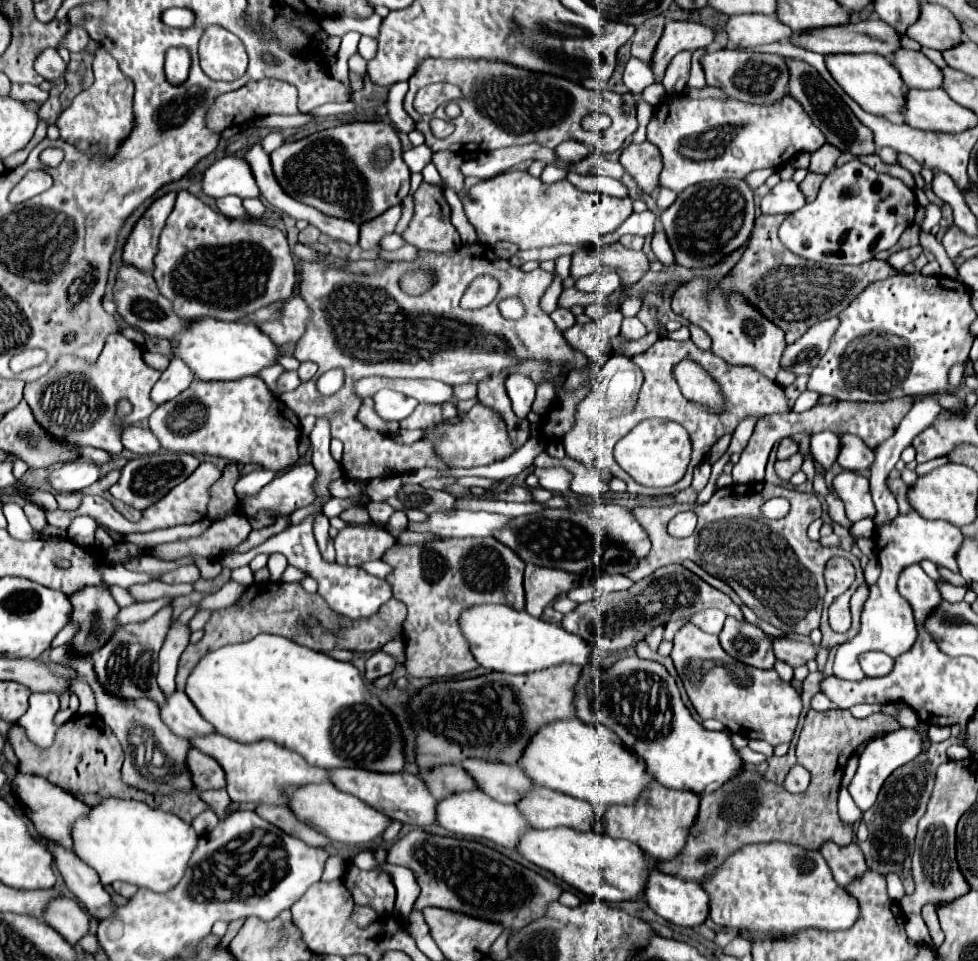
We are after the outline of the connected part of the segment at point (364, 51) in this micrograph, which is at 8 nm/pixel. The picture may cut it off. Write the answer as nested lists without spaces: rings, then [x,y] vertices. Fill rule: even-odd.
[[[362,36],[360,42],[358,42],[358,54],[360,54],[364,60],[372,60],[374,54],[376,54],[376,42],[374,42],[374,38]]]

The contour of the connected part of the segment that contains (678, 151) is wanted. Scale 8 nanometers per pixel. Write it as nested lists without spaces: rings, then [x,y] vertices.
[[[678,94],[654,110],[646,136],[658,146],[664,158],[658,186],[670,188],[676,194],[704,180],[746,178],[758,168],[780,168],[798,152],[814,152],[826,144],[822,130],[814,126],[808,114],[804,114],[804,108],[800,108],[800,102],[790,94],[768,106],[738,102],[736,98],[694,100]]]

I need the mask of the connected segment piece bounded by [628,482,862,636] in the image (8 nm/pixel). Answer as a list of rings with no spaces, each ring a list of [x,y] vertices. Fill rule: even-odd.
[[[768,482],[748,486],[718,488],[706,504],[668,504],[668,506],[638,506],[632,510],[638,522],[646,528],[652,540],[650,554],[628,572],[630,580],[650,576],[660,566],[682,564],[686,558],[706,568],[708,574],[728,582],[744,604],[762,620],[784,630],[786,634],[810,636],[820,626],[820,612],[826,594],[824,568],[832,556],[844,556],[854,562],[856,574],[862,574],[856,556],[842,548],[828,548],[808,538],[806,530],[822,514],[822,504],[814,494],[804,494],[774,486]],[[782,496],[790,502],[790,512],[782,520],[768,520],[760,514],[760,504],[768,498]],[[682,510],[694,510],[698,516],[696,532],[690,538],[672,538],[666,532],[670,518]]]

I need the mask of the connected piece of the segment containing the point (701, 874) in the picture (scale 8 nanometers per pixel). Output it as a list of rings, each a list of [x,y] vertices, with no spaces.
[[[810,710],[804,718],[804,726],[795,748],[798,764],[812,774],[808,790],[804,794],[788,794],[782,786],[766,782],[756,772],[742,770],[736,780],[724,784],[720,790],[702,794],[700,814],[688,836],[686,848],[678,858],[660,862],[658,870],[702,884],[724,862],[724,858],[732,856],[732,852],[748,844],[778,840],[808,850],[818,850],[826,840],[834,840],[836,844],[850,844],[852,824],[840,820],[836,806],[842,770],[858,744],[878,732],[894,732],[898,728],[898,722],[884,712],[860,720],[854,718],[850,710]]]

